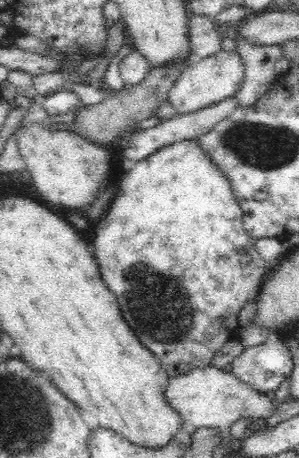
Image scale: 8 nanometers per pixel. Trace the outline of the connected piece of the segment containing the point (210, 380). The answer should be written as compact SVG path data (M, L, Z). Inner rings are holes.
M212 363L206 367L191 369L182 375L169 376L164 398L168 400L172 409L182 416L187 427L212 428L218 431L222 440L231 439L230 426L241 417L266 419L280 405L274 402L272 394L252 389L232 372L224 372L224 369L216 368Z

